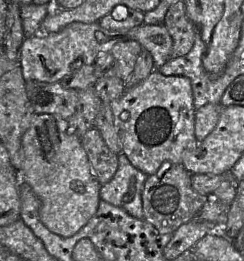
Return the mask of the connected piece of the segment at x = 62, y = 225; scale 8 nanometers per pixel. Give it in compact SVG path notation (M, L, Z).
M57 114L35 115L22 139L24 162L21 181L29 184L40 201L40 218L52 232L62 236L75 235L96 213L99 202L98 182L81 139L69 131L69 122Z

